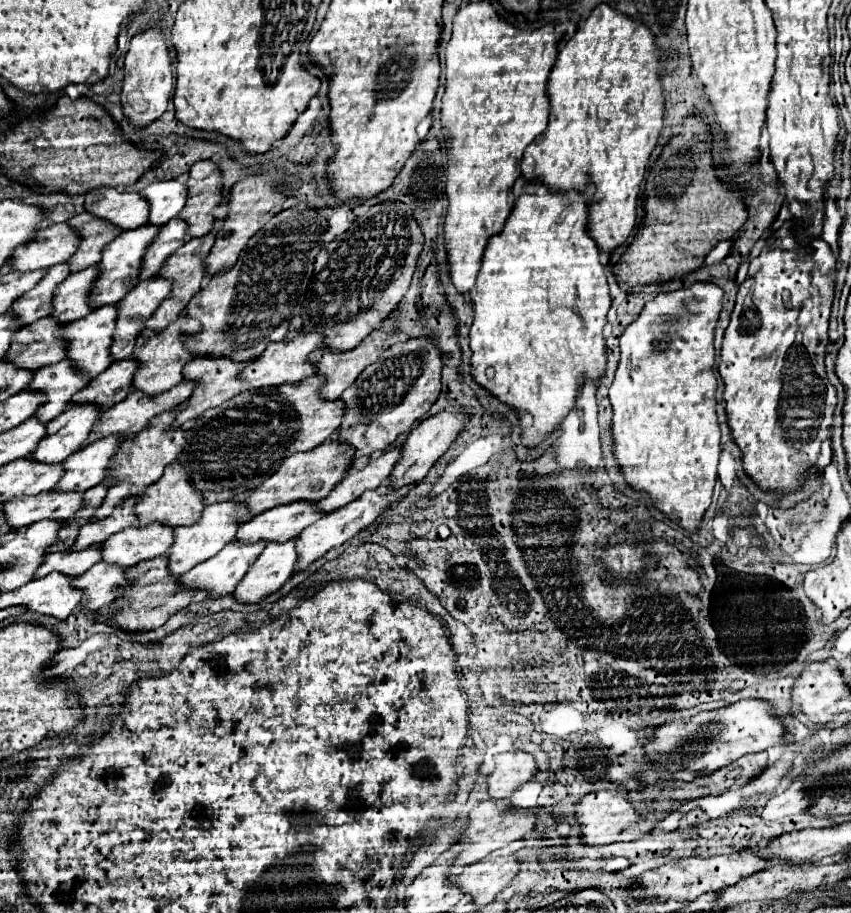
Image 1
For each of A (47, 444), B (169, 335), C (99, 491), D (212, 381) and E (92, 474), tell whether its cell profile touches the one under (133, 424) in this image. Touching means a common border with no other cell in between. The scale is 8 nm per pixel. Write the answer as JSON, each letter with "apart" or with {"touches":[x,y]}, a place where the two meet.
{"A":{"touches":[91,428]},"B":{"touches":[157,394]},"C":"apart","D":{"touches":[192,388]},"E":{"touches":[104,438]}}

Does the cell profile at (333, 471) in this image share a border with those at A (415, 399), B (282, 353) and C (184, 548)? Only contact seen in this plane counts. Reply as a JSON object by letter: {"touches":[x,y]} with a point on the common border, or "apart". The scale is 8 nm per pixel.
{"A":{"touches":[347,446]},"B":"apart","C":{"touches":[245,506]}}

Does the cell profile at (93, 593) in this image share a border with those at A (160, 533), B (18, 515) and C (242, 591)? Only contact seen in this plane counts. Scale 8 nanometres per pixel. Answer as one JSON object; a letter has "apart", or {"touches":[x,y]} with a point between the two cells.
{"A":{"touches":[111,565]},"B":"apart","C":"apart"}

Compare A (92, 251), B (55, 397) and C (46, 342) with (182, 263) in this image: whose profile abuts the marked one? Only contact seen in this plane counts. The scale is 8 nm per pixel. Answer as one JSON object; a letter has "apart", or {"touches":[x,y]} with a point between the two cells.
{"A":"apart","B":"apart","C":"apart"}

